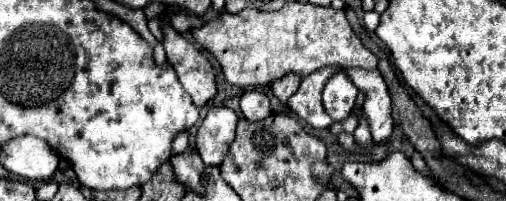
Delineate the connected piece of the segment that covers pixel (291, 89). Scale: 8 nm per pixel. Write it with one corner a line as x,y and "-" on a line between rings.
294,74
284,76
282,80
272,82
272,84
270,84
270,88
272,88
274,96
276,96
280,102
288,102
288,98
290,98
292,94
296,94
296,92
298,92
298,88
300,88
300,78
298,78
298,76
294,76

